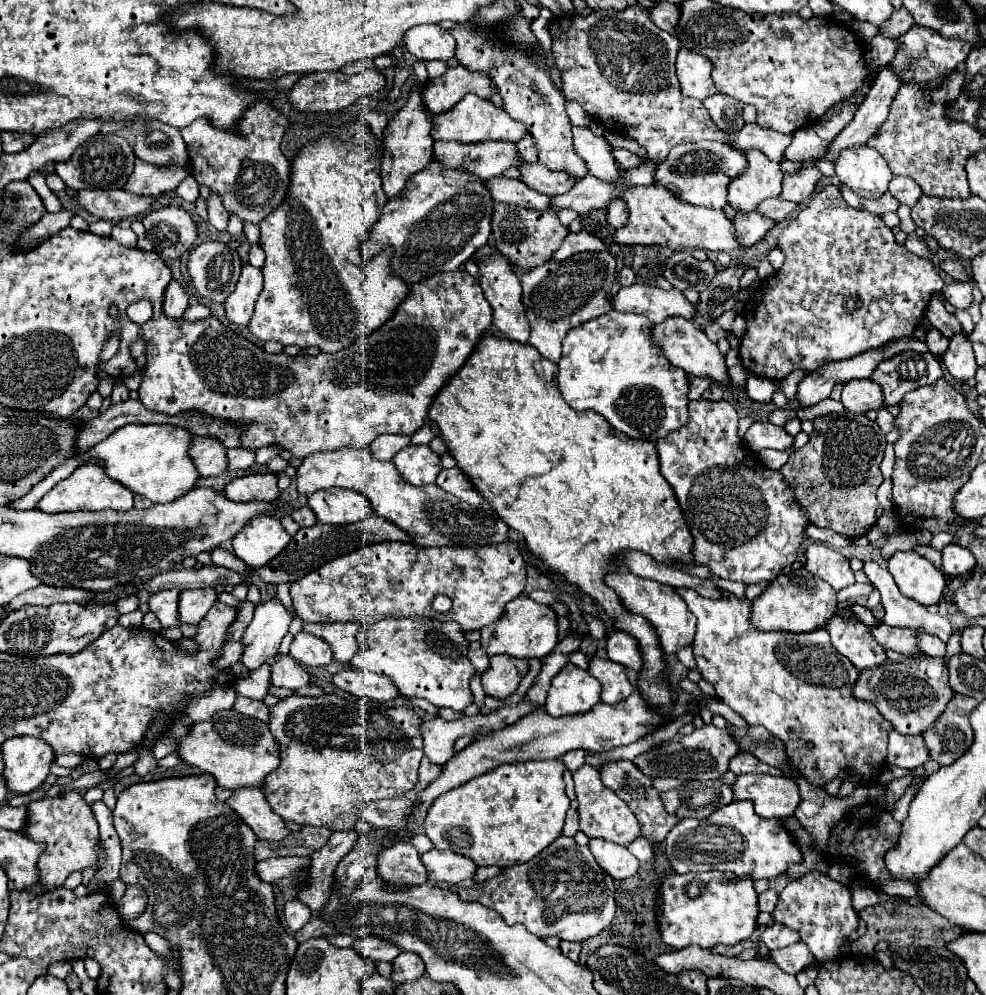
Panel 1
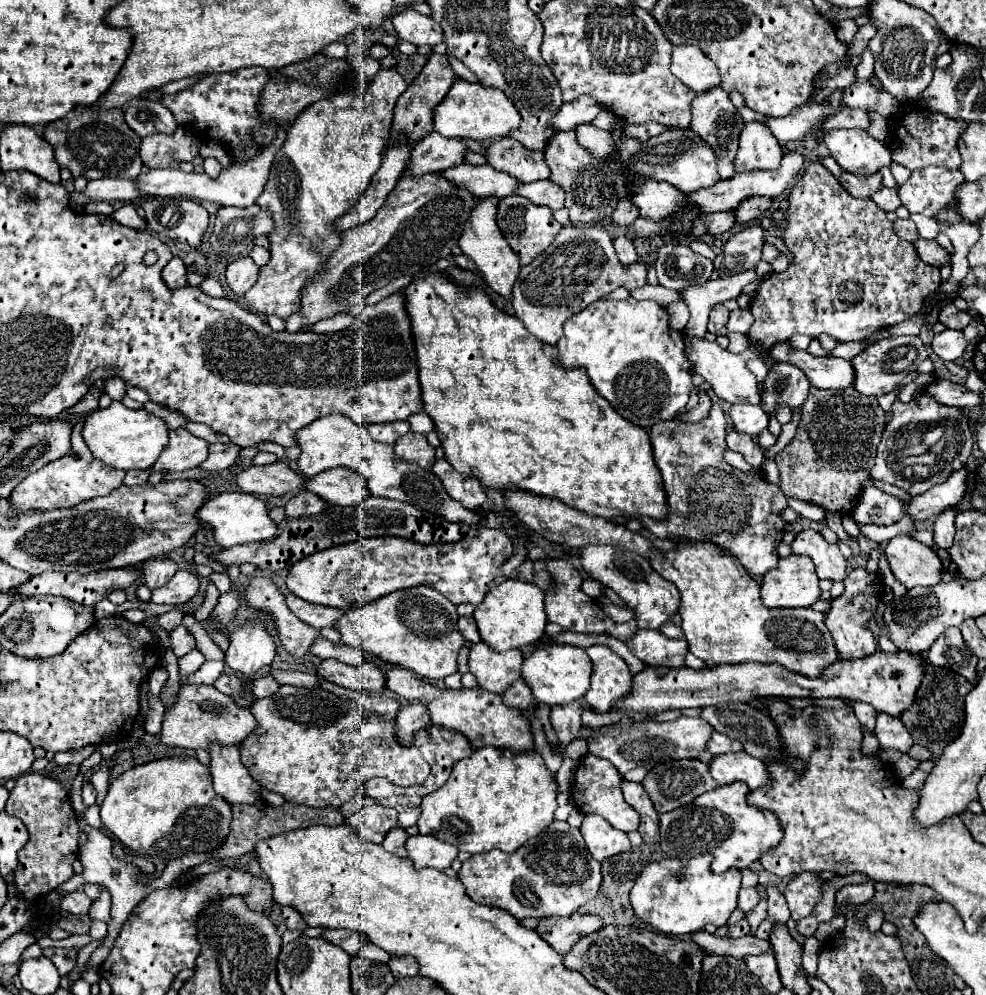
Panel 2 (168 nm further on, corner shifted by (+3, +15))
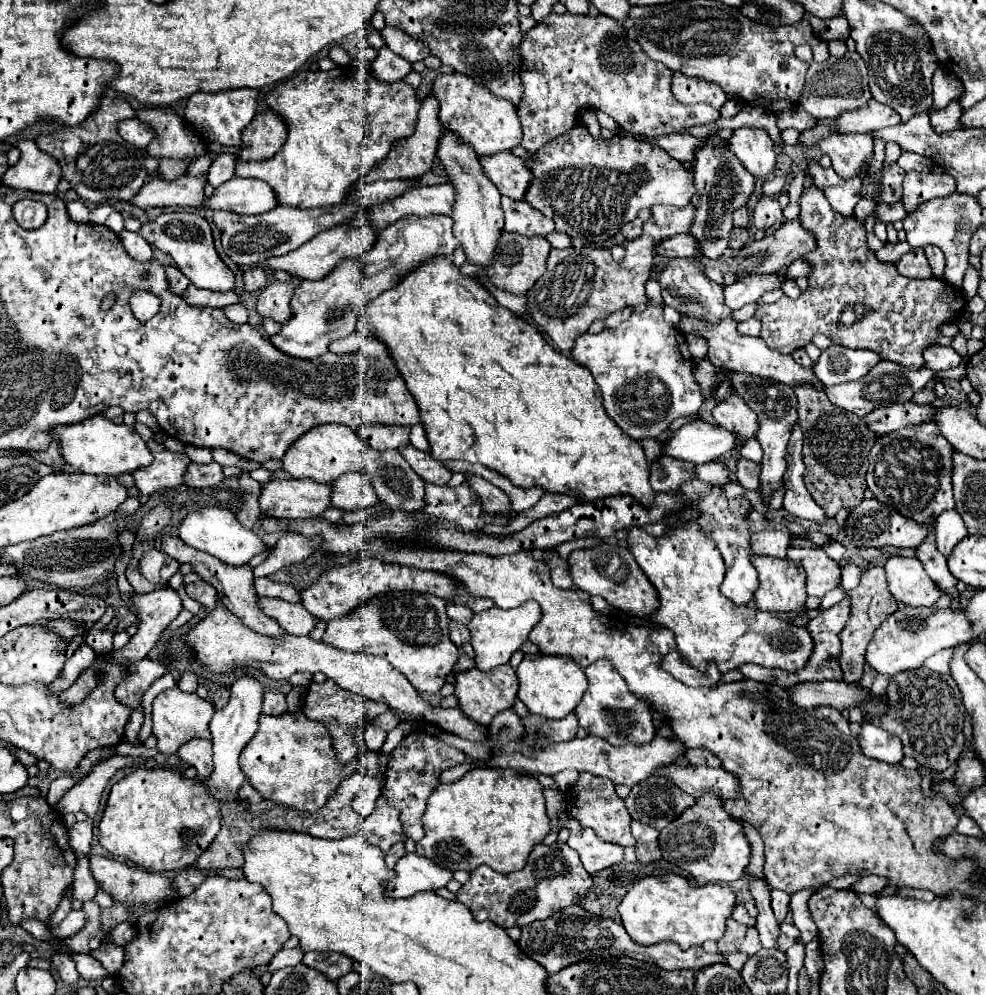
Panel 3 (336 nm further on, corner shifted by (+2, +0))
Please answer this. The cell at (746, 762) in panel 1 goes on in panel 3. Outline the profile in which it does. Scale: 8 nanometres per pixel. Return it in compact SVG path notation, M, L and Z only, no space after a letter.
M695 748L695 750L689 750L687 754L687 760L695 766L721 766L721 760L713 758L713 754L707 750L707 748Z

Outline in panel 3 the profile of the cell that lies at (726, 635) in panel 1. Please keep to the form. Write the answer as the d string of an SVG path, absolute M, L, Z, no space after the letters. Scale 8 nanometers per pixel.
M695 524L671 530L665 538L653 538L641 528L629 528L631 554L659 592L659 610L649 622L659 622L675 634L677 650L687 662L707 672L709 664L717 664L721 676L739 670L741 664L759 664L763 668L781 668L797 672L805 668L813 654L813 638L809 630L785 622L769 612L749 606L737 606L721 594L719 586L725 576L725 564L713 540Z

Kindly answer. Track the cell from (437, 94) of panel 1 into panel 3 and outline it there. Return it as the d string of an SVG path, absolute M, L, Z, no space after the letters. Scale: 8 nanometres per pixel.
M431 94L421 102L421 110L417 116L417 124L415 124L415 132L409 138L401 138L399 142L393 144L393 148L389 150L389 154L385 156L385 160L381 160L373 172L369 172L367 176L363 176L361 180L357 180L357 184L353 186L353 190L357 190L357 186L365 186L369 182L387 178L387 180L395 180L395 178L415 178L421 176L425 172L431 170L433 162L435 162L435 154L439 148L439 138L441 138L441 126L439 126L439 104L437 98L433 98Z

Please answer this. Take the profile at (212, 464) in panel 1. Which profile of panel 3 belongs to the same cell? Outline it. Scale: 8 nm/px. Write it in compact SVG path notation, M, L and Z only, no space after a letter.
M155 440L147 442L155 460L145 470L135 470L133 478L143 496L151 496L157 490L163 488L177 488L185 480L185 468L189 468L191 458L187 454L169 452L163 444L157 444Z

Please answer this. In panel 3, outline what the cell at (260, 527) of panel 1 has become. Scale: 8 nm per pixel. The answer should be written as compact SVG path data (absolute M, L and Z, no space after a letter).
M201 508L197 512L191 512L183 522L181 522L181 528L179 528L179 538L195 548L195 550L201 550L201 552L207 552L215 558L219 558L221 562L225 564L231 564L231 566L243 566L247 564L255 554L263 552L265 550L265 542L249 528L245 528L237 516L227 510L227 508Z

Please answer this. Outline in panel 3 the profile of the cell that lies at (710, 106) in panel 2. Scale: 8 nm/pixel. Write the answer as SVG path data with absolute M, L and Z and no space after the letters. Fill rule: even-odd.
M713 130L709 136L705 136L703 140L713 140L713 144L721 144L719 148L713 148L713 144L705 144L705 148L697 148L697 156L695 156L695 188L697 194L693 196L693 206L699 208L699 216L695 218L695 224L691 226L691 234L699 236L701 242L701 252L709 258L719 258L725 248L727 248L727 234L733 228L731 222L731 212L743 204L747 204L747 200L753 194L753 186L755 186L755 178L751 176L751 172L741 164L741 160L737 160L737 156L729 150L729 142L723 140L719 136L717 130ZM705 198L709 202L709 208L703 210L703 200Z

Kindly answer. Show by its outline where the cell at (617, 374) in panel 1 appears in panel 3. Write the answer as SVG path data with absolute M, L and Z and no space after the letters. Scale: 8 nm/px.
M647 306L643 312L635 312L627 322L621 322L617 328L605 328L599 334L585 332L577 336L577 344L573 346L571 356L577 364L589 368L601 388L603 408L617 422L617 426L635 440L657 438L665 434L673 420L697 414L703 404L699 384L693 376L695 362L687 350L685 336L681 336L675 326L663 320L663 310L659 306Z

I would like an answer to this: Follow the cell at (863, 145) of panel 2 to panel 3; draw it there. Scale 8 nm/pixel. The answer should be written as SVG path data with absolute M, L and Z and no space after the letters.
M833 134L819 142L841 178L861 178L873 160L873 138L869 134Z

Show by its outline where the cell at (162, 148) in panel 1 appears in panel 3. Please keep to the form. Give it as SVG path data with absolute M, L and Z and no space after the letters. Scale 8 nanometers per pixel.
M131 118L119 124L119 134L137 148L147 148L151 140L157 138L157 132L151 128L151 124L145 124L139 118Z

